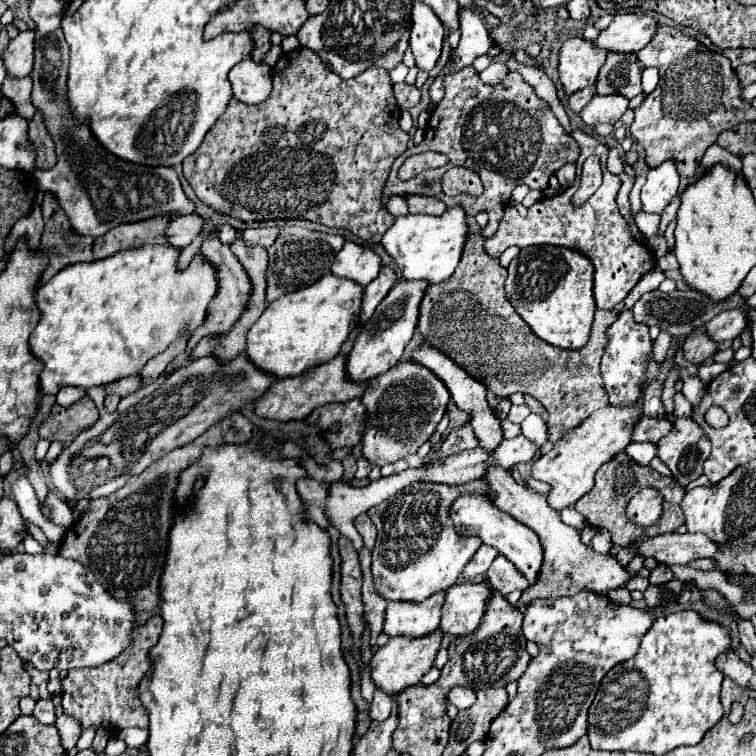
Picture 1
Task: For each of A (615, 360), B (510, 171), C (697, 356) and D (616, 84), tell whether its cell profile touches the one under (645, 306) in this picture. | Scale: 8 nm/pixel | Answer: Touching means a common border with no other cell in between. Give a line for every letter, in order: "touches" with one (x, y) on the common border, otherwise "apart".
A: touches (638, 321)
B: apart
C: touches (691, 332)
D: apart

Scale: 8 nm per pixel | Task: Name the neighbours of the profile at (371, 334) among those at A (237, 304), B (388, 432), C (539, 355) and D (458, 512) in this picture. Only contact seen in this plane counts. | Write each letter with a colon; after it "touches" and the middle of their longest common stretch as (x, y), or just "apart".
A: apart
B: touches (383, 372)
C: touches (419, 304)
D: apart

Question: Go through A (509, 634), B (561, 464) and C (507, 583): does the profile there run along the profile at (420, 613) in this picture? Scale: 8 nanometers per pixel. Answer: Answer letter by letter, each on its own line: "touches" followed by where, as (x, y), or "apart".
A: apart
B: apart
C: apart

